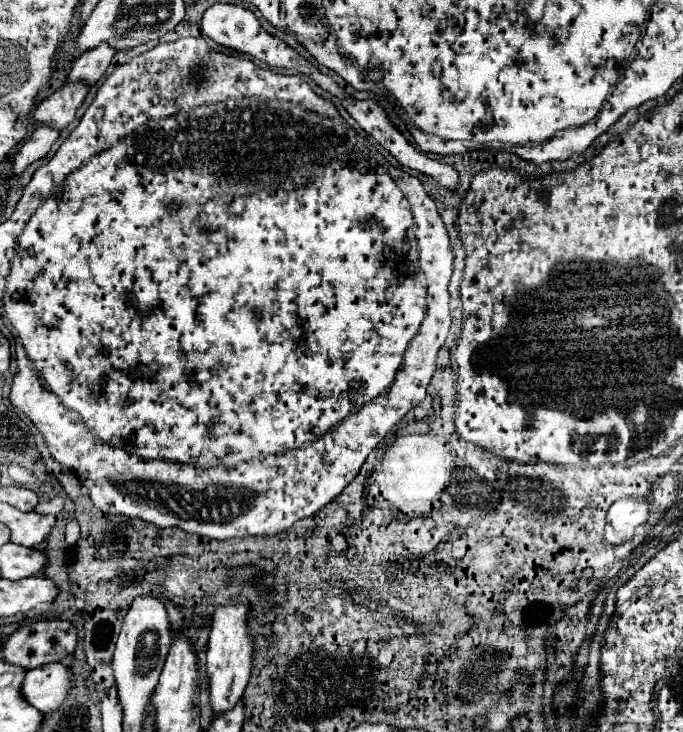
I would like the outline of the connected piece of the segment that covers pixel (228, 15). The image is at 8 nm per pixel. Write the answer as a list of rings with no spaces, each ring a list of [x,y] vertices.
[[[213,4],[211,8],[205,10],[203,14],[203,32],[213,40],[217,42],[219,46],[231,50],[231,52],[239,52],[239,54],[249,54],[273,68],[291,68],[291,64],[297,64],[302,66],[299,60],[299,54],[289,48],[285,42],[281,42],[279,38],[267,34],[259,20],[255,18],[255,14],[249,10],[249,8],[243,8],[239,4]]]

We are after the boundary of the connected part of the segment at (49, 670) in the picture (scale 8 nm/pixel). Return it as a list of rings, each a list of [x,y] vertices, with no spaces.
[[[59,662],[27,670],[21,684],[21,696],[43,714],[49,714],[55,708],[59,708],[69,690],[71,672]]]

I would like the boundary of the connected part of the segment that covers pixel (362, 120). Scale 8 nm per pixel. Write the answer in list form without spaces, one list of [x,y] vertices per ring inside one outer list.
[[[315,67],[311,69],[310,76],[322,89],[341,100],[343,108],[349,110],[349,114],[357,120],[357,124],[359,124],[367,134],[371,134],[385,150],[389,150],[389,152],[397,158],[397,162],[399,162],[401,166],[407,166],[407,168],[411,168],[411,170],[417,170],[417,172],[421,172],[421,174],[427,174],[427,176],[435,178],[435,180],[437,180],[447,192],[451,192],[451,194],[457,192],[457,188],[459,188],[459,172],[457,172],[453,166],[441,164],[441,162],[437,162],[437,160],[433,160],[433,158],[427,158],[427,156],[421,154],[419,150],[415,150],[415,148],[405,140],[405,136],[389,122],[385,110],[383,110],[377,102],[373,102],[373,100],[355,100],[355,98],[348,98],[344,90],[339,87],[331,77],[323,74]]]

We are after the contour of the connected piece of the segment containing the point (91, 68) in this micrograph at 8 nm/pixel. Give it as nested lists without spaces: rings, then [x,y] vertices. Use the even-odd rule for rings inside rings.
[[[101,44],[91,52],[85,52],[85,56],[77,58],[67,74],[67,82],[85,82],[89,88],[105,74],[105,70],[111,64],[115,50],[109,48],[109,44]]]

